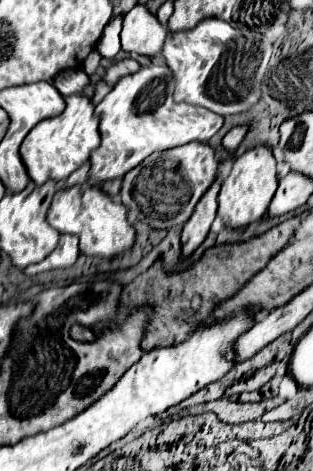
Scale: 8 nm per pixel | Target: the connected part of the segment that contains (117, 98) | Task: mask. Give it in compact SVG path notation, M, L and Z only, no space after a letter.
M168 66L140 68L138 72L128 74L116 82L112 92L96 106L96 112L102 116L102 144L90 156L90 184L98 186L102 180L122 178L128 170L138 166L156 150L176 148L194 140L208 142L222 128L222 116L216 116L214 112L200 106L176 104L172 92L174 78Z

